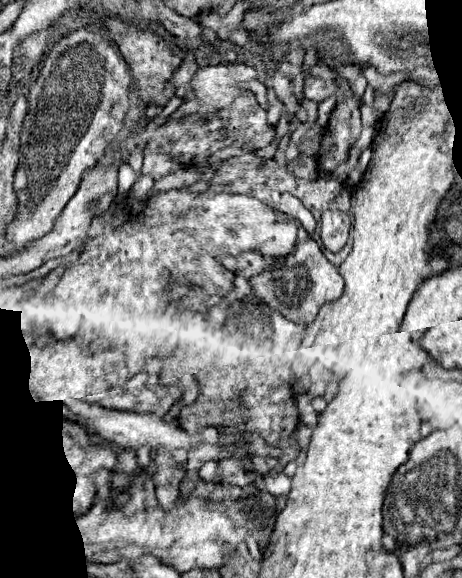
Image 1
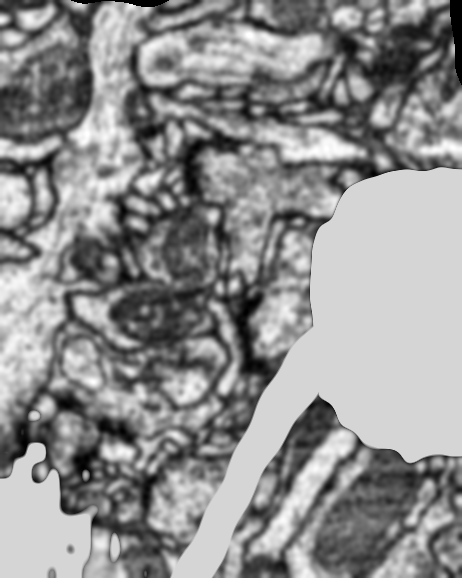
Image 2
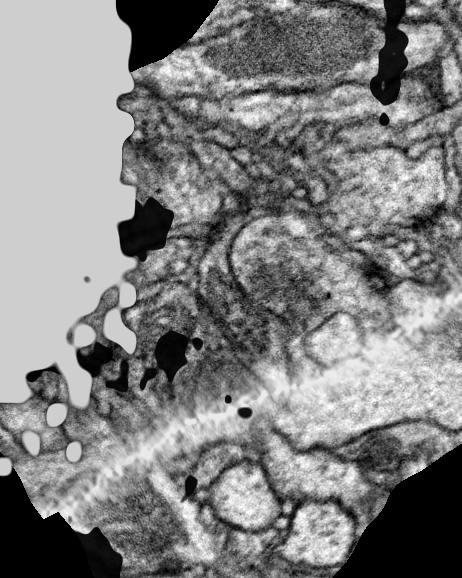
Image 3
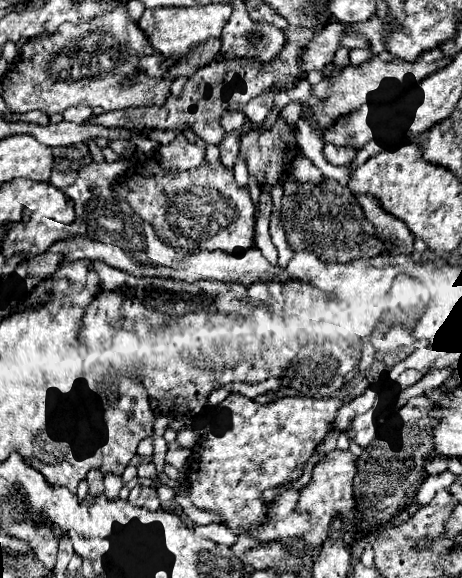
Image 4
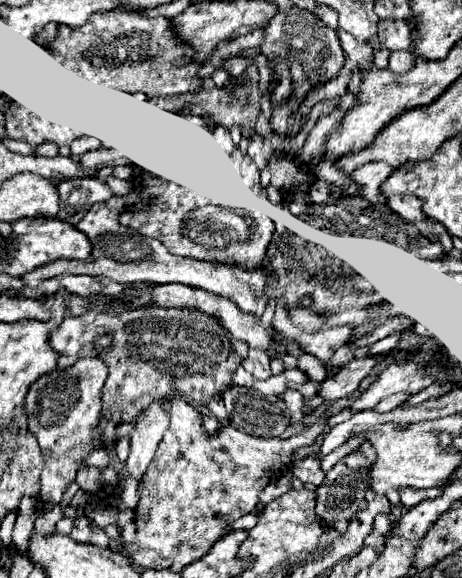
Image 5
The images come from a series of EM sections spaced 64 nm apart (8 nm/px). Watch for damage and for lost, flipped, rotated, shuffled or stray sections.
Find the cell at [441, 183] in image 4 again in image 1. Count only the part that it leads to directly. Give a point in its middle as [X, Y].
[61, 371]

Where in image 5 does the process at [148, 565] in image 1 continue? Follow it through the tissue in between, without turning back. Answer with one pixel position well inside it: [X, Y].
[393, 3]

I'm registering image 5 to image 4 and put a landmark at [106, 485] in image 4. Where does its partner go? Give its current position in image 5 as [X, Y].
[44, 509]

